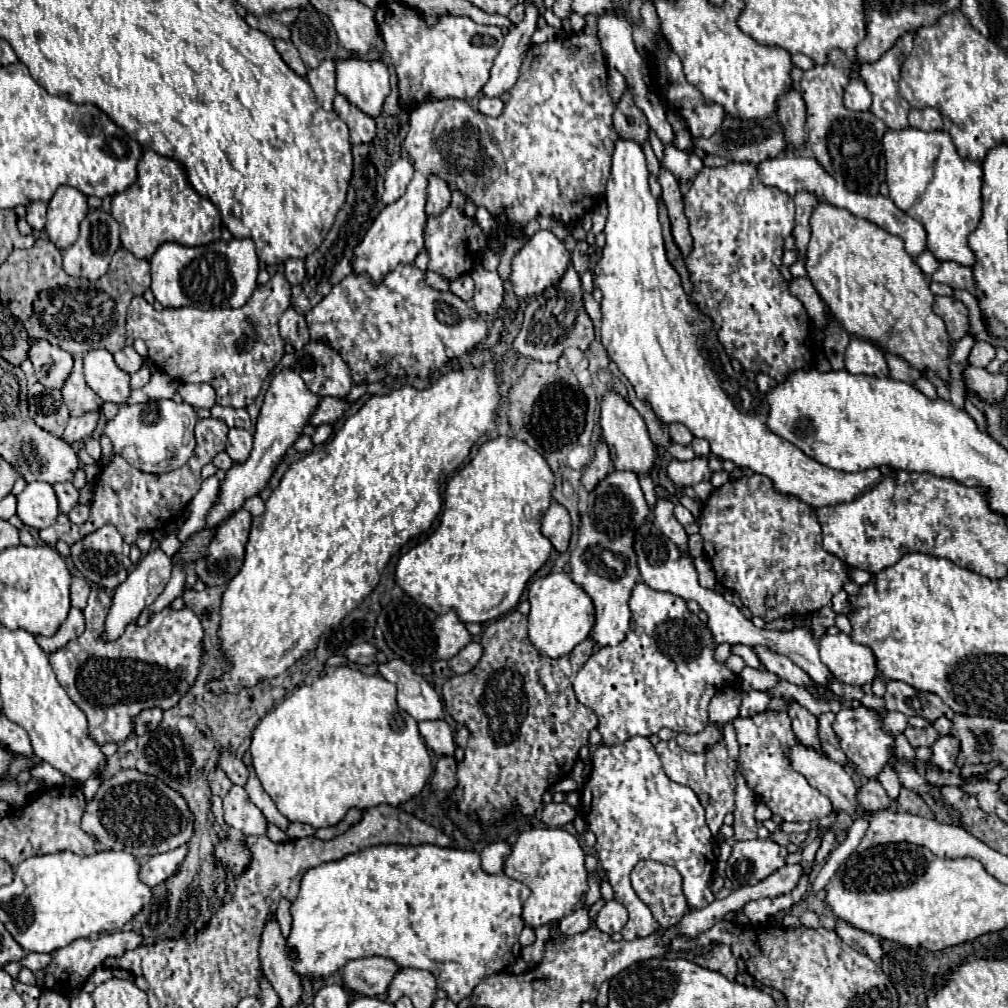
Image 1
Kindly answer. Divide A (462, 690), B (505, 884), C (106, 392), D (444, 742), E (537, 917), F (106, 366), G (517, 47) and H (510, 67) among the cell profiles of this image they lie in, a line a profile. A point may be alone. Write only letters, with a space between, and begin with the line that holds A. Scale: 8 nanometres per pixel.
A
B
C F
D
E
G H

